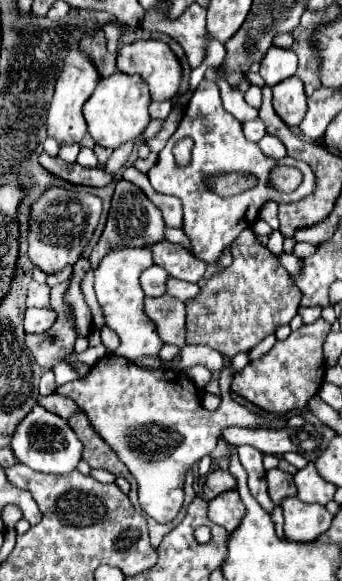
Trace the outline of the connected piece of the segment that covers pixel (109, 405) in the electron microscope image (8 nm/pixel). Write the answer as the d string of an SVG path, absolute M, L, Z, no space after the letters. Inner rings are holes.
M109 354L105 358L101 358L97 364L91 366L91 372L87 372L85 378L73 380L69 384L57 386L55 390L61 396L71 398L75 404L79 404L79 408L87 414L87 418L95 424L95 430L101 434L101 438L117 452L117 456L121 458L121 462L131 470L131 474L135 476L137 484L139 484L139 504L141 508L159 524L167 524L171 522L181 504L183 504L183 476L185 472L199 462L203 456L211 454L221 430L211 430L211 428L225 428L225 426L243 426L243 428L257 428L257 426L273 426L283 428L285 420L281 420L279 416L269 416L269 418L259 418L247 408L235 404L227 392L227 396L223 396L221 406L211 414L207 412L197 396L197 388L195 384L189 380L189 376L185 372L177 372L177 370L169 370L169 368L159 368L159 370L145 370L139 368L137 364L129 362L127 358ZM149 432L147 438L143 438L143 434Z

